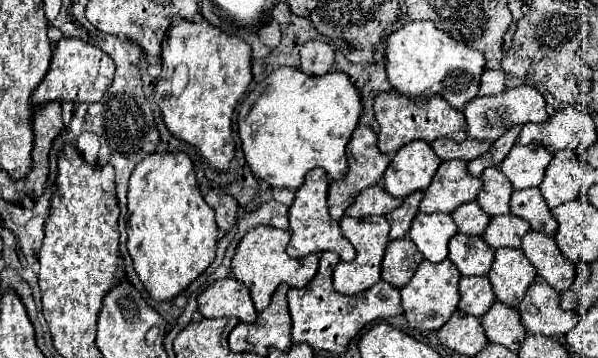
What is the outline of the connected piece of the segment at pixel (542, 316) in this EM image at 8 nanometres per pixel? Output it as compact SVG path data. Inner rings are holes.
M538 280L522 298L518 310L522 324L530 334L544 336L564 336L578 324L576 312L564 312L558 304L560 294L548 286L548 282Z

